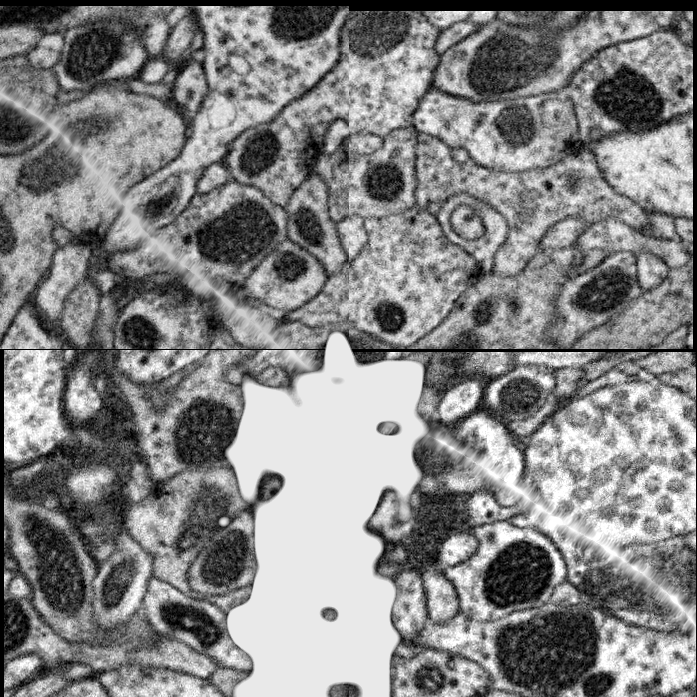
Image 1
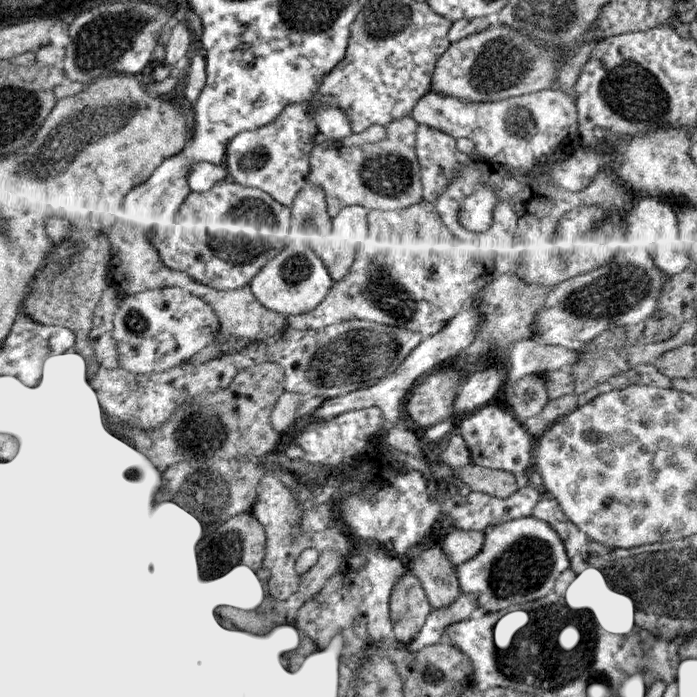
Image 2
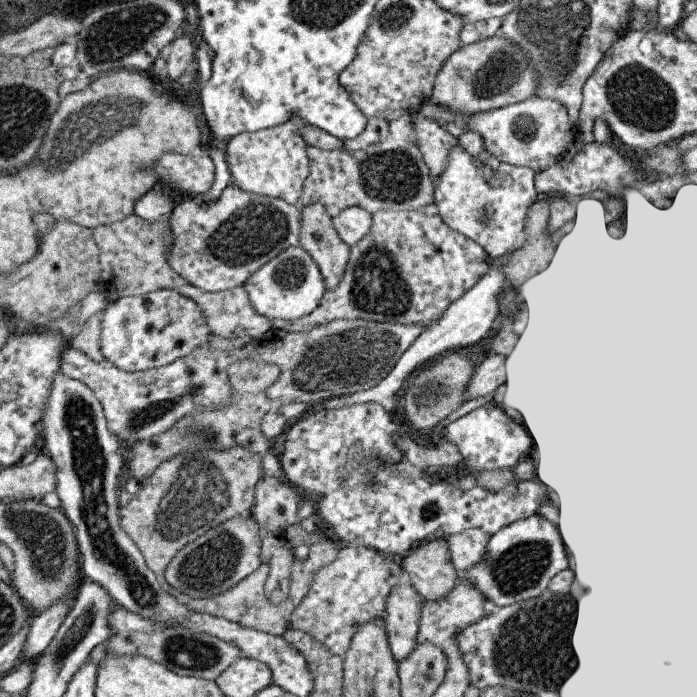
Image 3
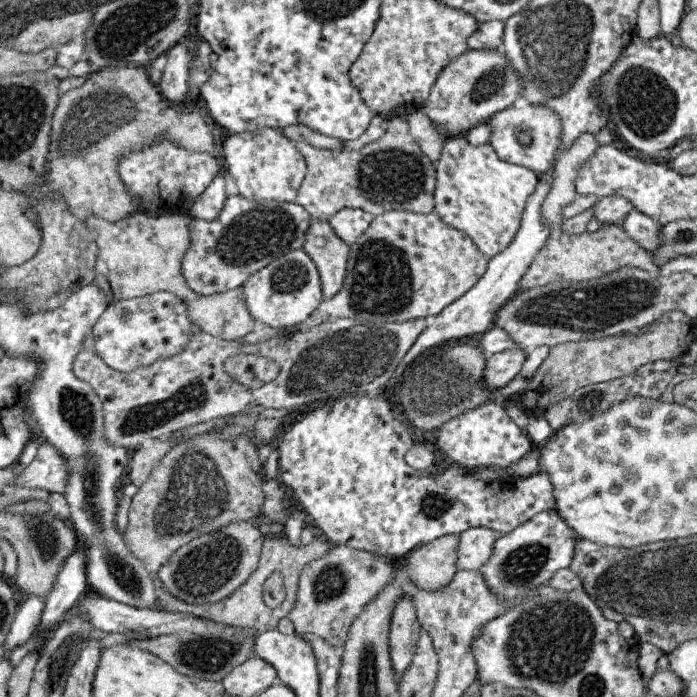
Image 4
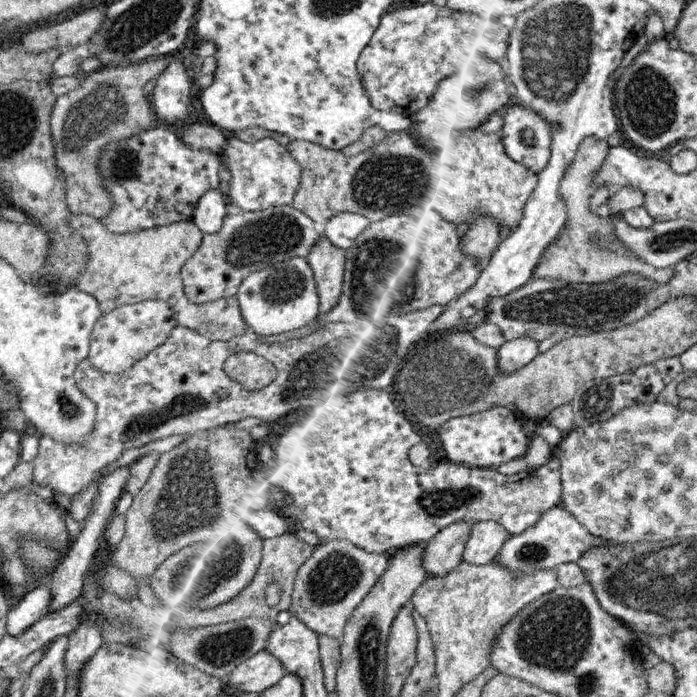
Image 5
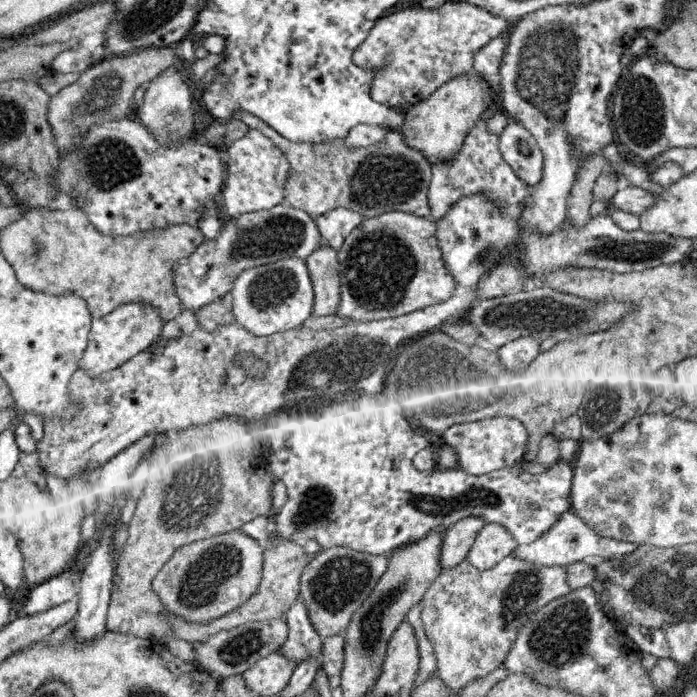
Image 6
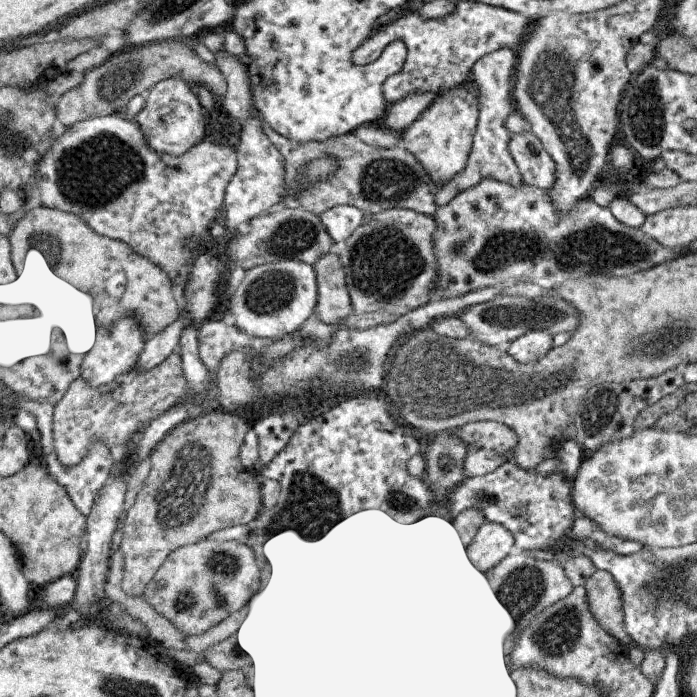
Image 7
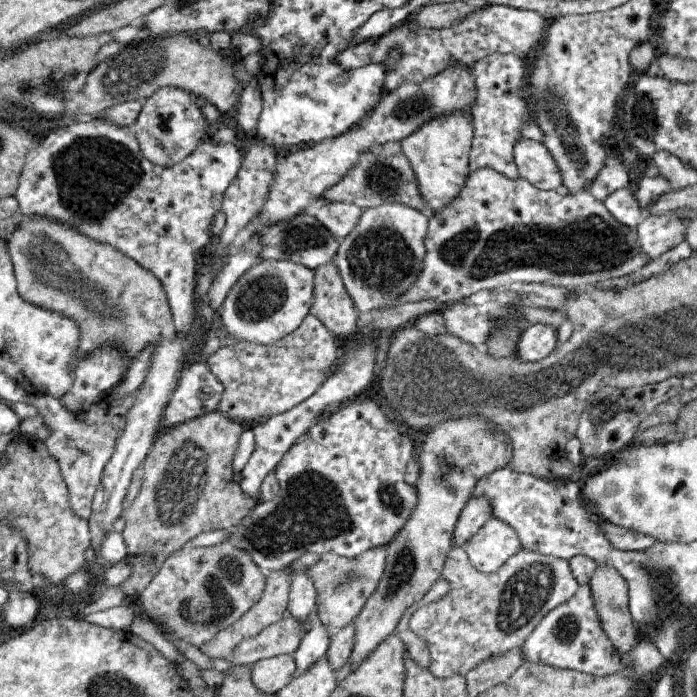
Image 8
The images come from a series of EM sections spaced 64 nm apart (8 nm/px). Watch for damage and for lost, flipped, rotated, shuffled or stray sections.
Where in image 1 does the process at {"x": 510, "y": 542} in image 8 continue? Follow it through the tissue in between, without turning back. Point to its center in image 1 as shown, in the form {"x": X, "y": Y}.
{"x": 460, "y": 548}

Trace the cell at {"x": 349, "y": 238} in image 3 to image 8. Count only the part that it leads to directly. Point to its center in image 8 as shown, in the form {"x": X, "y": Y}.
{"x": 341, "y": 219}

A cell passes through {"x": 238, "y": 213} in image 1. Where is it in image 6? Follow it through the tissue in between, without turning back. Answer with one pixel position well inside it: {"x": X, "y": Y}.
{"x": 256, "y": 240}

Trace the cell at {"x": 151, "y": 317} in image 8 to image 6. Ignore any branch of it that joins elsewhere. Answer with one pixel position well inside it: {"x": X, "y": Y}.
{"x": 44, "y": 253}

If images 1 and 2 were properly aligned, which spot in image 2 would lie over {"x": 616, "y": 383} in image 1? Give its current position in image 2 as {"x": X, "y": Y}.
{"x": 626, "y": 383}

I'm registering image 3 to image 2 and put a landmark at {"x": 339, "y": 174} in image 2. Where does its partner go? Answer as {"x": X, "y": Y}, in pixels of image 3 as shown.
{"x": 343, "y": 174}

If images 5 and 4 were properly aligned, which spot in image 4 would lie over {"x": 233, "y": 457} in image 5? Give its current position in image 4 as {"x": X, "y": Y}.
{"x": 235, "y": 453}

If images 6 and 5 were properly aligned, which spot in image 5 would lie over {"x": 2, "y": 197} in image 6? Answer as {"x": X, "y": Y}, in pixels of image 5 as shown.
{"x": 6, "y": 200}

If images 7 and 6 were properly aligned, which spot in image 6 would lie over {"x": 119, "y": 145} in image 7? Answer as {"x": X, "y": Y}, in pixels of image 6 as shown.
{"x": 113, "y": 146}

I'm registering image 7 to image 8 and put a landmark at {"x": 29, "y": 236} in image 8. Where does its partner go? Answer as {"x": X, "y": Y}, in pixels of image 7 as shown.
{"x": 29, "y": 236}

